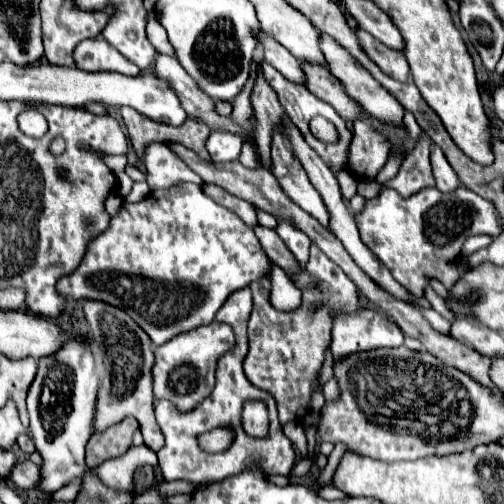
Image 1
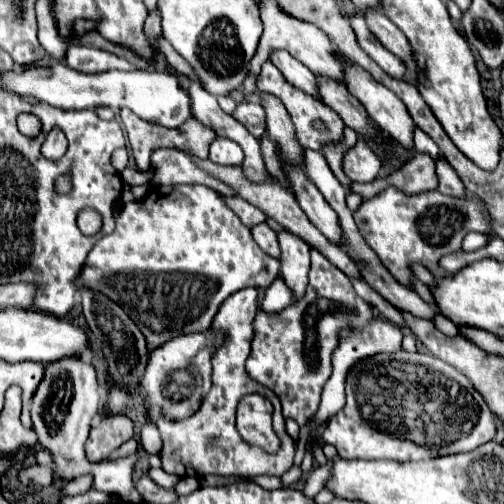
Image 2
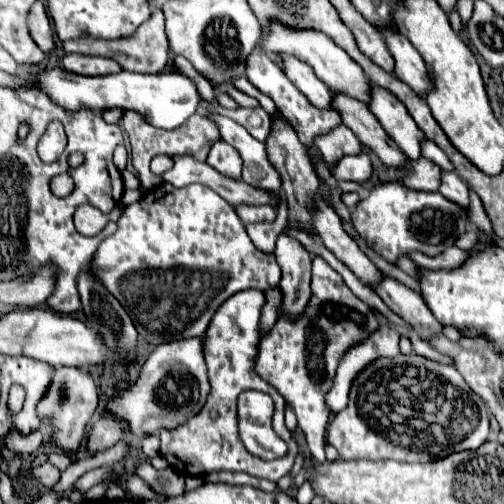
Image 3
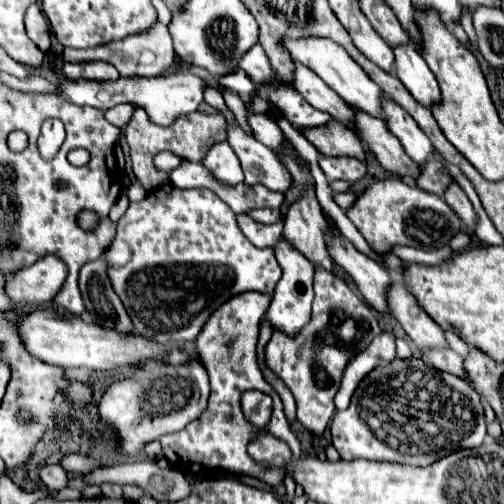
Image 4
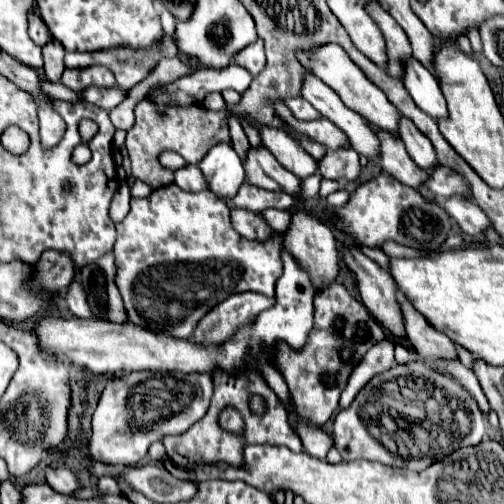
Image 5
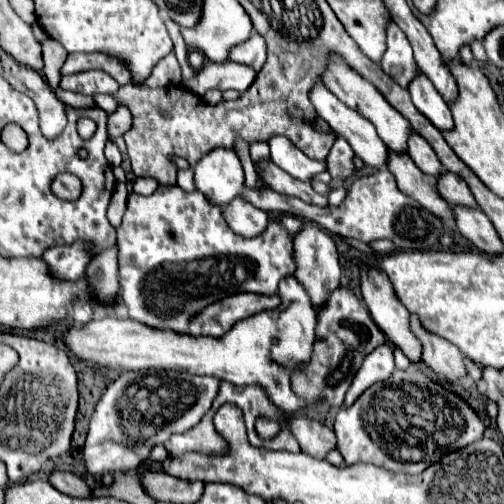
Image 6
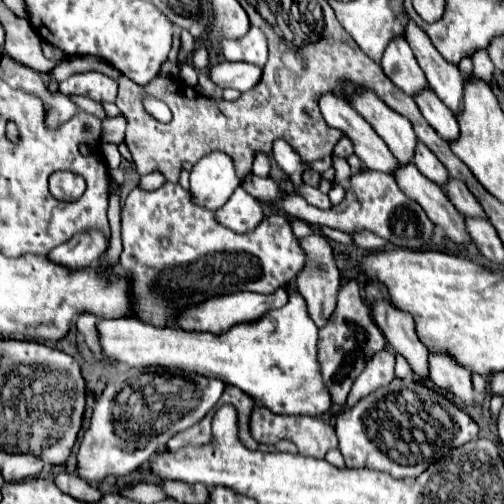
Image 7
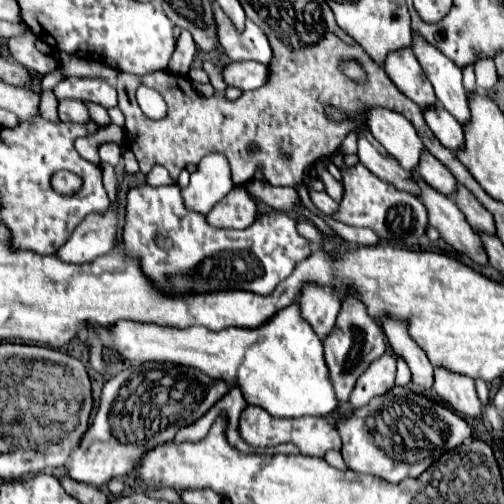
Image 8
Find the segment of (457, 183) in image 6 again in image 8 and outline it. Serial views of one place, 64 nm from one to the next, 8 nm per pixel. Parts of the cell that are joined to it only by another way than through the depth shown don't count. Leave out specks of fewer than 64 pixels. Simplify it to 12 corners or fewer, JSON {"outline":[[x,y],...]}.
{"outline":[[462,184],[454,202],[476,232],[494,236],[490,214]]}

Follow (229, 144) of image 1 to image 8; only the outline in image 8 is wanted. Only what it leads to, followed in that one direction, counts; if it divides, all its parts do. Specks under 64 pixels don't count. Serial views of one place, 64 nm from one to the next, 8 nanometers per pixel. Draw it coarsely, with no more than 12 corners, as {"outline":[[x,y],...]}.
{"outline":[[208,154],[182,188],[188,210],[208,214],[232,188],[228,160]]}

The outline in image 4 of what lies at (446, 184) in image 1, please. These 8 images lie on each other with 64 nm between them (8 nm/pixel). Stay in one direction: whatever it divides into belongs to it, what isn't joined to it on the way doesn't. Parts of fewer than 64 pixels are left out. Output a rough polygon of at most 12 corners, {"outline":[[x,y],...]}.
{"outline":[[456,182],[444,200],[460,216],[466,228],[478,224],[468,196]]}

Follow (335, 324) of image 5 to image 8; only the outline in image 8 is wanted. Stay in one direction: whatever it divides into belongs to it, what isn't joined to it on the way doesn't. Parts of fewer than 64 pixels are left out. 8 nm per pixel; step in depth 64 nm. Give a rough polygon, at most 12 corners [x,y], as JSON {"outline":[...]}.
{"outline":[[348,298],[324,352],[336,396],[386,352],[380,324]]}

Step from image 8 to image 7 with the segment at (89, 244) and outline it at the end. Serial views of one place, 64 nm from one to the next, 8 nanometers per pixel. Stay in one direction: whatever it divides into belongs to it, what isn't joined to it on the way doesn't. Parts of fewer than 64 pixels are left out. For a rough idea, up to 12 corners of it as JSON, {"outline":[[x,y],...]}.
{"outline":[[78,232],[48,258],[68,268],[94,264],[108,248],[108,236]]}

